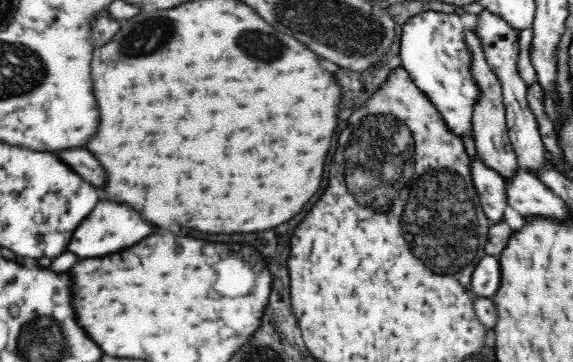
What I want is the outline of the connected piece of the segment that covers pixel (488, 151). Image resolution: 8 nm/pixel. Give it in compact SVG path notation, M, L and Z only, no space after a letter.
M465 30L465 41L473 53L473 62L471 62L471 73L475 77L475 81L481 87L481 98L475 104L475 112L473 112L473 138L478 154L478 159L491 170L494 170L499 177L509 183L518 174L518 162L515 151L509 142L508 126L506 125L506 110L502 94L502 86L497 82L497 77L493 75L493 71L483 52L482 44L473 33Z

